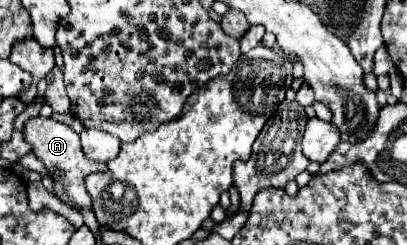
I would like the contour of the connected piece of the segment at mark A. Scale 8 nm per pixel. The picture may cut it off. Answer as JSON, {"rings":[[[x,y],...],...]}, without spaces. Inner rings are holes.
{"rings":[[[31,118],[25,124],[25,140],[33,146],[35,156],[45,164],[47,172],[53,176],[53,194],[63,200],[65,204],[69,204],[71,208],[75,208],[77,212],[81,212],[83,208],[91,208],[91,200],[89,194],[85,190],[85,178],[93,172],[105,172],[107,164],[101,162],[93,162],[87,160],[87,156],[81,150],[81,142],[79,142],[79,134],[73,132],[69,126],[53,120],[53,118]]]}

